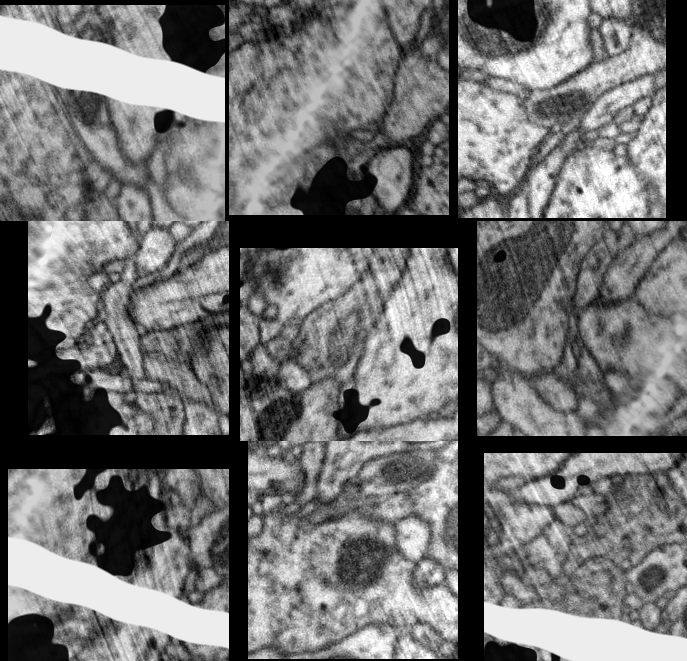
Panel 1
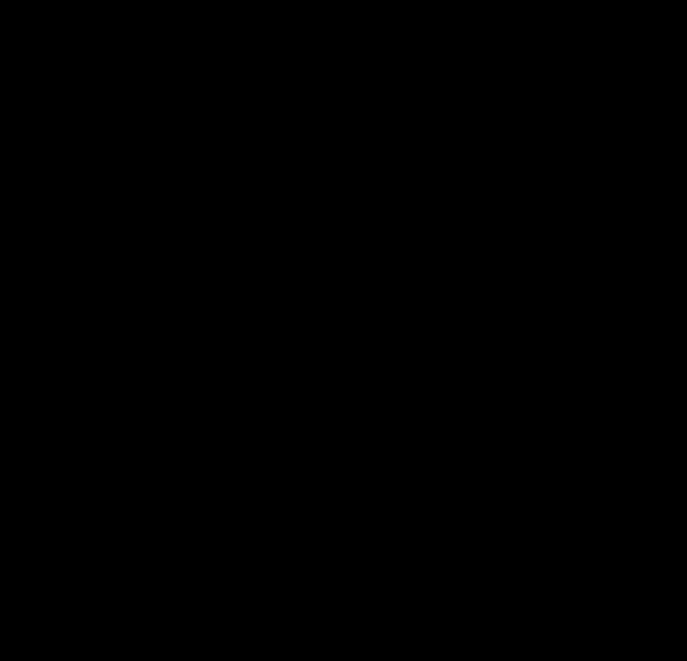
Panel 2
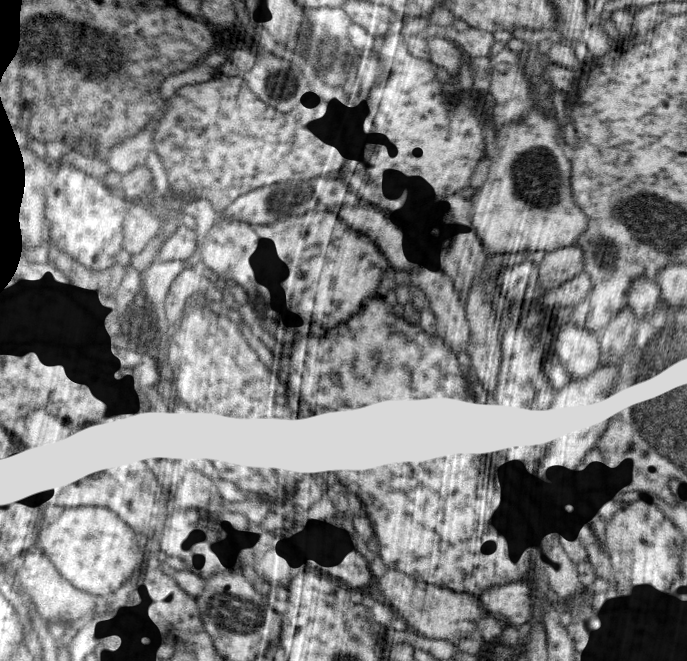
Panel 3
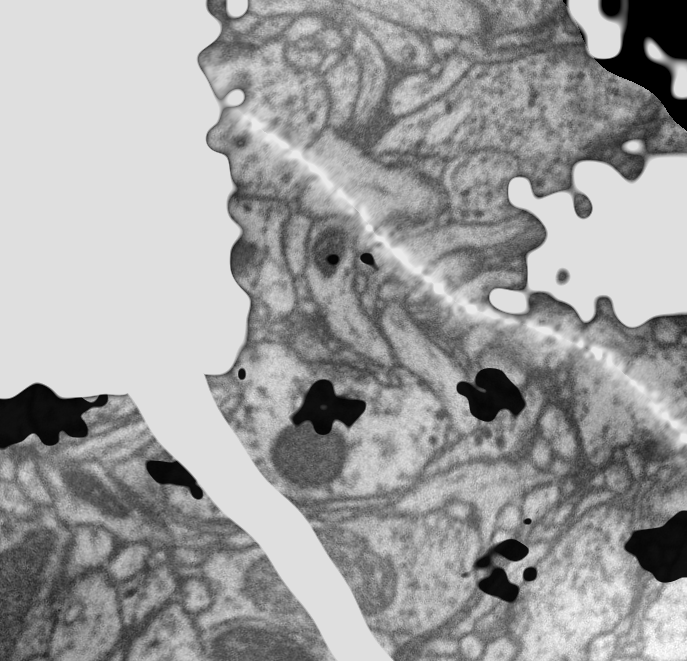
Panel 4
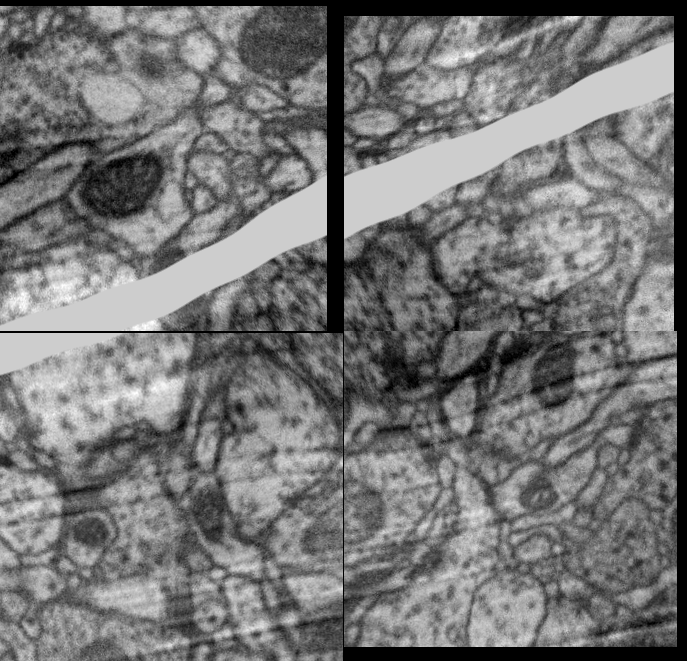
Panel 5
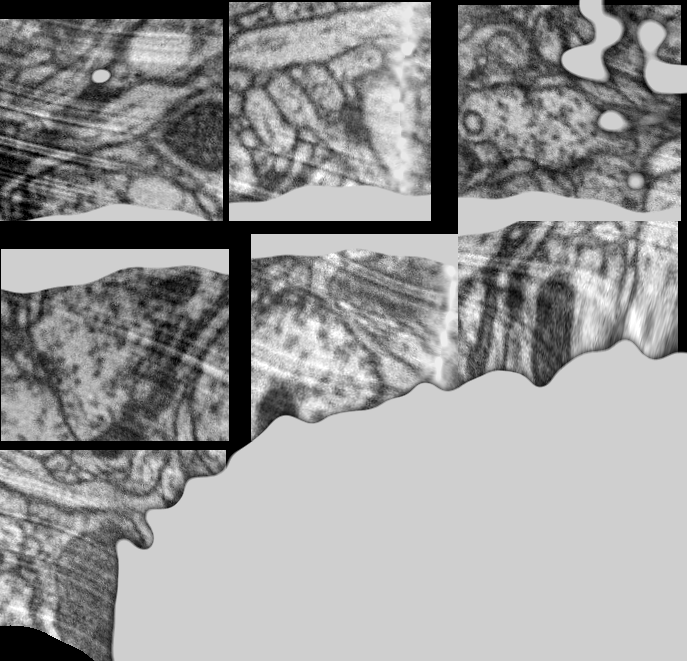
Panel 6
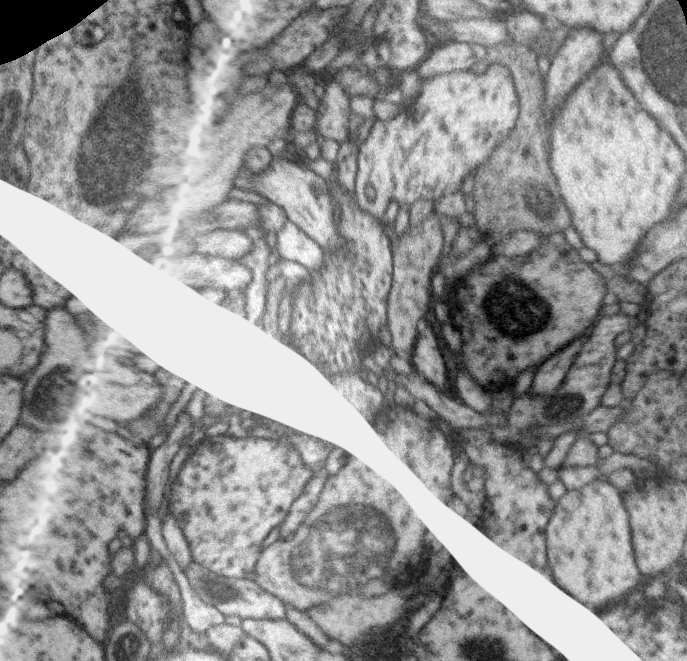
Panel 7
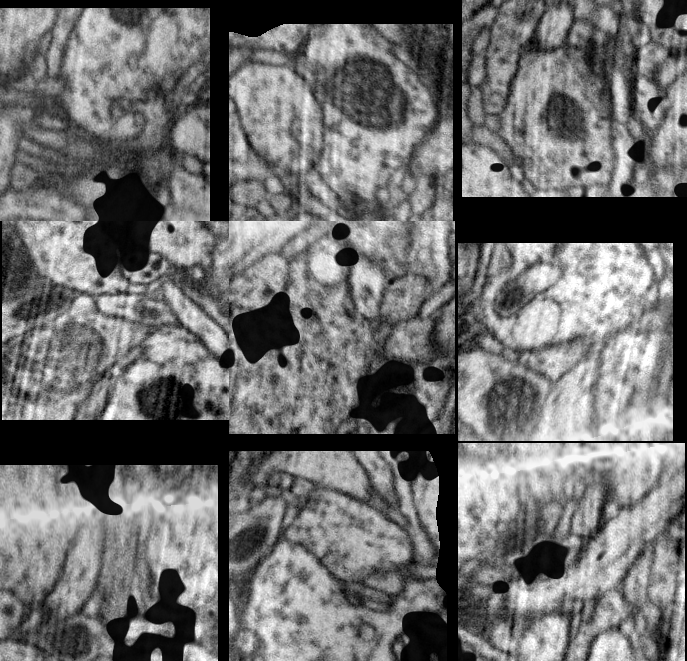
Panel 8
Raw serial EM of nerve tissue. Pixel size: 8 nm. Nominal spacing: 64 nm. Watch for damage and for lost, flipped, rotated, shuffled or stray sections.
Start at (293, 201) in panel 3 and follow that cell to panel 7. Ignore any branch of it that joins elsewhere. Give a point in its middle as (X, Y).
(242, 597)

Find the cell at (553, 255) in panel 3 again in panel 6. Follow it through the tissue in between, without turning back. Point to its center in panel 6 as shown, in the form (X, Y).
(266, 123)

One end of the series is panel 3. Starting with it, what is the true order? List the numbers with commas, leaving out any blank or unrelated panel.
3, 1, 5, 7, 6, 8, 4

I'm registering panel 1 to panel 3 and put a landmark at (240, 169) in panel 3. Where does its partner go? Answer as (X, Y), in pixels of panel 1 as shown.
(56, 143)

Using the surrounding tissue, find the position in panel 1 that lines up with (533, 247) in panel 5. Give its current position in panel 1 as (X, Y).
(288, 263)

